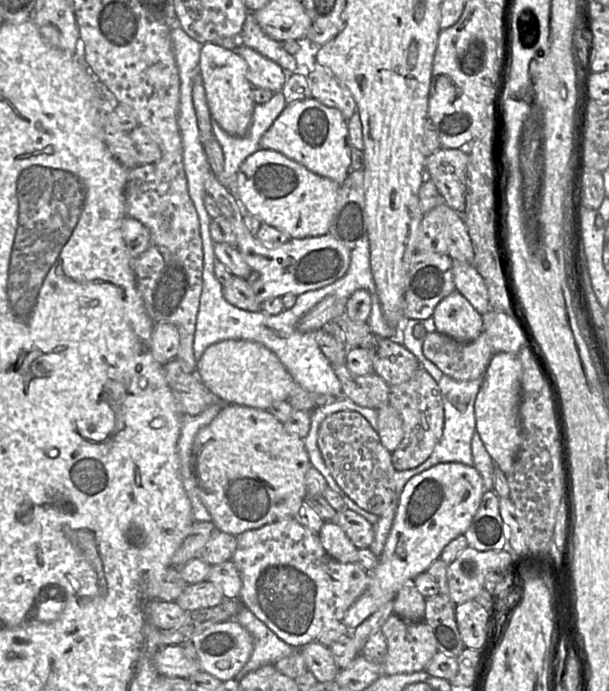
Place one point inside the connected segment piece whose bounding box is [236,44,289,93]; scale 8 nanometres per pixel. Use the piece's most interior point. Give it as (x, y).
(262, 72)

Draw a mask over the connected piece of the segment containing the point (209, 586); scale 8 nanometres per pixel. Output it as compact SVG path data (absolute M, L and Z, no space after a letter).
M205 580L188 584L175 602L185 611L193 611L217 606L224 599L220 588L211 581Z

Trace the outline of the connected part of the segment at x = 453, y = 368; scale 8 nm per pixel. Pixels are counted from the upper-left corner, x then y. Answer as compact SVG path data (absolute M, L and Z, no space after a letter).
M435 331L426 336L423 354L444 375L459 381L470 381L484 375L493 352L485 331L468 343L458 342Z

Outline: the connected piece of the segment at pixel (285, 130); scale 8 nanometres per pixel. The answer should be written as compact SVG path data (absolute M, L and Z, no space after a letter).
M313 97L287 104L271 127L262 136L260 146L262 149L274 150L285 155L311 172L334 181L339 186L343 184L351 171L352 145L346 119L340 110L325 106Z

